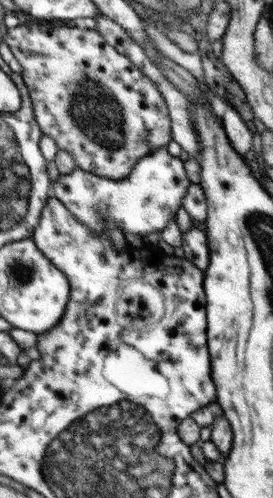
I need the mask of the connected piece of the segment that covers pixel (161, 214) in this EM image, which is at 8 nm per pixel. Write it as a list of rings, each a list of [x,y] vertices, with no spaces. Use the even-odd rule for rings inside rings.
[[[166,146],[153,149],[140,158],[132,171],[121,180],[100,177],[95,173],[76,168],[52,183],[52,192],[78,221],[87,225],[97,237],[109,237],[111,225],[126,233],[144,237],[150,233],[160,233],[175,219],[183,197],[192,183],[186,178],[185,161],[173,157]],[[107,213],[107,220],[103,218]]]

